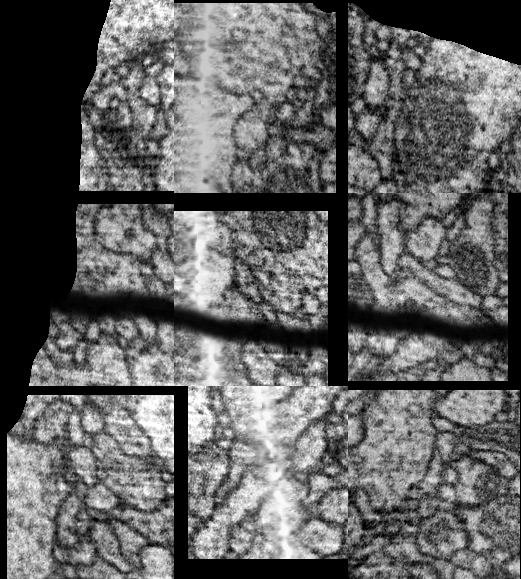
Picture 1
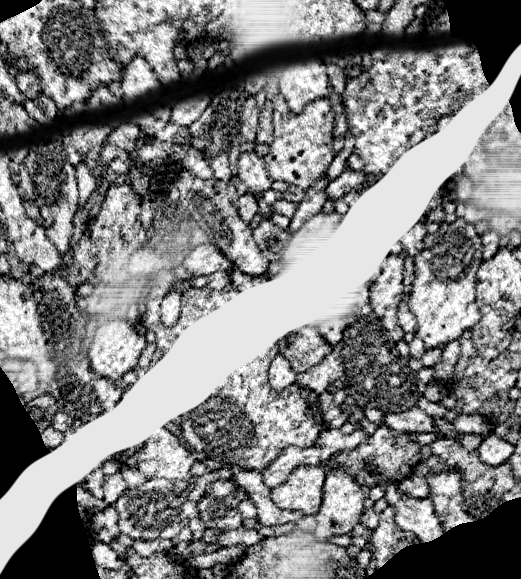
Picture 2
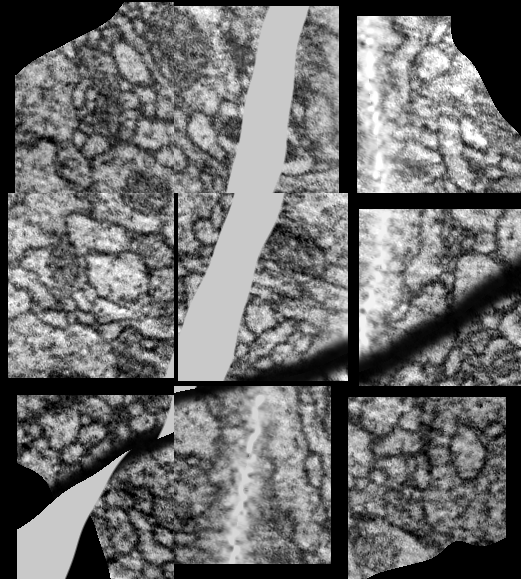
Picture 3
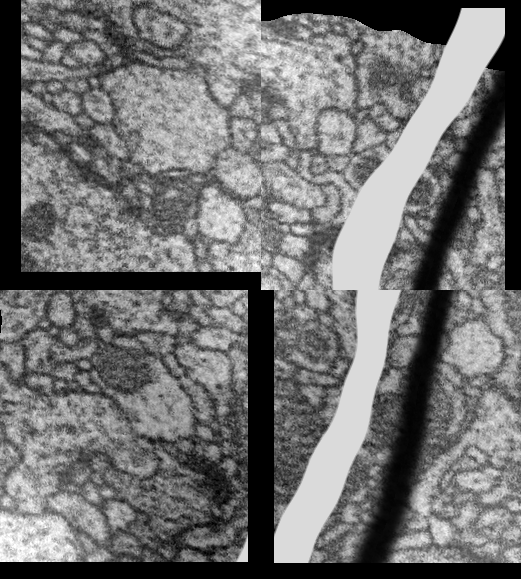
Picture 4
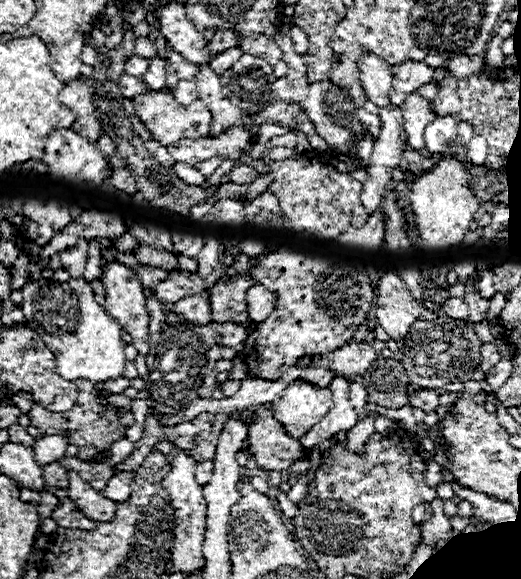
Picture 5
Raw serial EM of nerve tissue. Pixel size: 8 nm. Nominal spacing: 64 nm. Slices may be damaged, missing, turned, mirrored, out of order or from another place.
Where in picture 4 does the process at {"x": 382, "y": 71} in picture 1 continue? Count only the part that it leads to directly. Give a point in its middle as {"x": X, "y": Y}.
{"x": 338, "y": 133}

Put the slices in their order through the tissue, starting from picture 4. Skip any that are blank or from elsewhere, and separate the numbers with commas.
4, 2, 5, 3, 1

